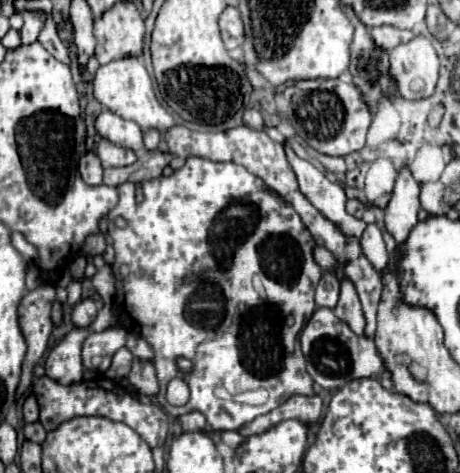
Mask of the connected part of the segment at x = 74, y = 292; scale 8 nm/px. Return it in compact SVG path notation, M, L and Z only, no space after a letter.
M72 281L66 289L68 289L68 301L66 301L66 303L68 303L70 307L74 307L74 305L81 300L82 285L80 285L78 281Z

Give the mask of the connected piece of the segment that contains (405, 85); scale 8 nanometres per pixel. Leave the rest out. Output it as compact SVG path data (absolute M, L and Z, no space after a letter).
M422 35L414 37L410 43L398 45L396 49L390 51L390 73L396 79L396 89L404 99L426 99L426 97L430 97L436 89L438 69L440 69L440 59L436 55L436 49Z

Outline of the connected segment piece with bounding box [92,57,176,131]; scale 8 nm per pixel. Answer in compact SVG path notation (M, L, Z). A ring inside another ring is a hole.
M124 57L118 61L110 61L106 65L100 65L96 75L94 75L92 85L94 85L96 101L100 101L112 113L116 113L124 119L136 121L142 131L152 129L152 127L158 131L166 131L168 127L176 125L176 121L166 113L166 109L154 97L152 79L150 79L146 67L142 65L142 61L138 57Z

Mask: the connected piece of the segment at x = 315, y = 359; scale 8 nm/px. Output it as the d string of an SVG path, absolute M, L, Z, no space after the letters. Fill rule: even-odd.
M318 307L312 317L308 319L306 327L300 333L302 351L306 355L306 369L314 383L318 383L324 389L340 389L352 379L360 377L374 377L384 371L382 361L376 353L374 339L370 337L358 337L354 335L344 321L340 321L332 309Z

